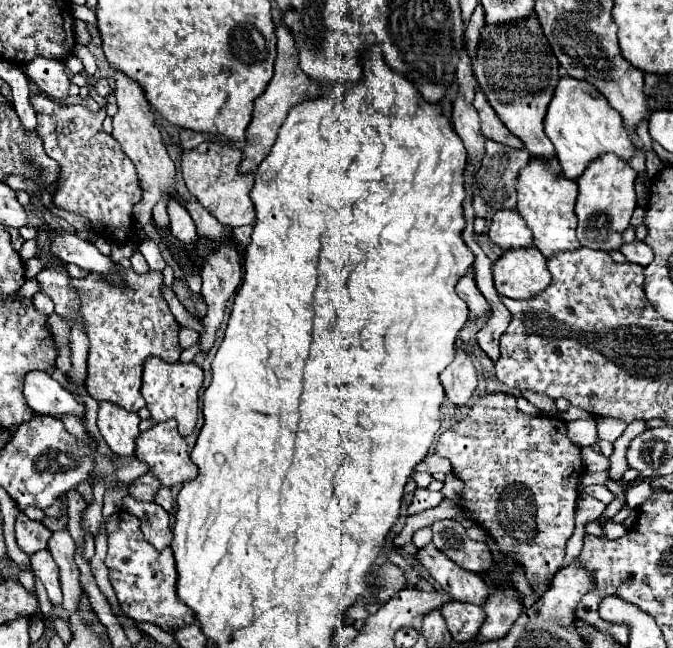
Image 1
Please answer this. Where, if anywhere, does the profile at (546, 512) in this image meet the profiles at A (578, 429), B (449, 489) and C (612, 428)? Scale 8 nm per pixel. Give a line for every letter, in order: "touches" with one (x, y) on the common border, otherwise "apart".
A: touches (571, 438)
B: touches (460, 480)
C: apart

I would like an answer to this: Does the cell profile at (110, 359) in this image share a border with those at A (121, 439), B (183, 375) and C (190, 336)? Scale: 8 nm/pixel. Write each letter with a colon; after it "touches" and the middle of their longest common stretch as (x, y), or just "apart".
A: touches (118, 406)
B: touches (142, 372)
C: touches (177, 339)

